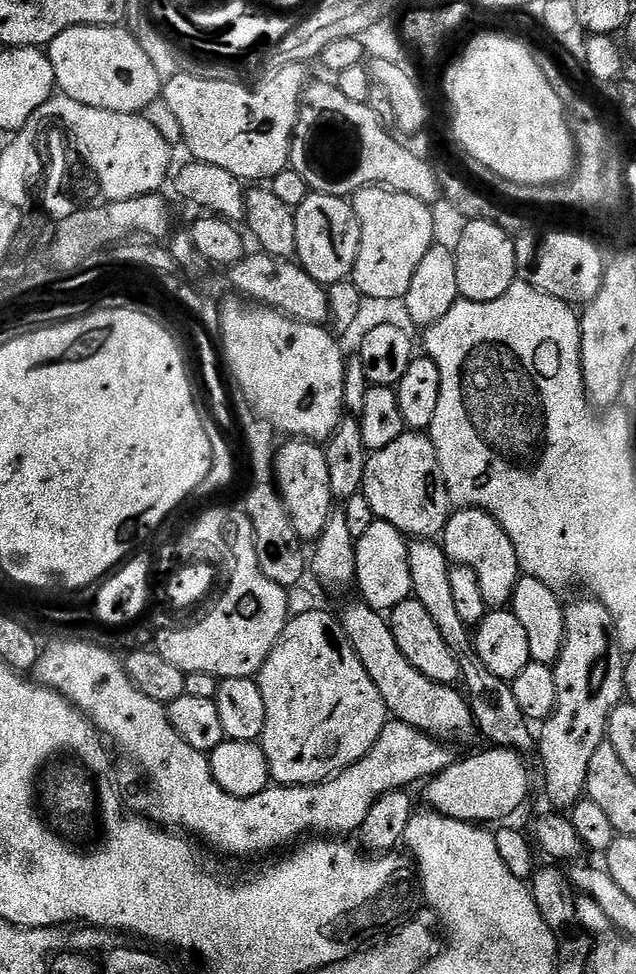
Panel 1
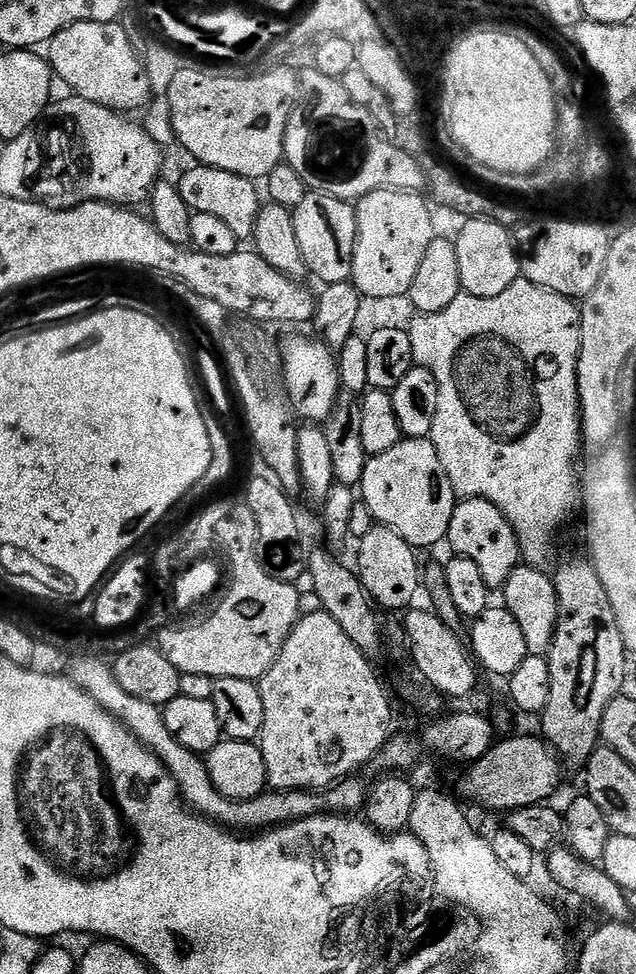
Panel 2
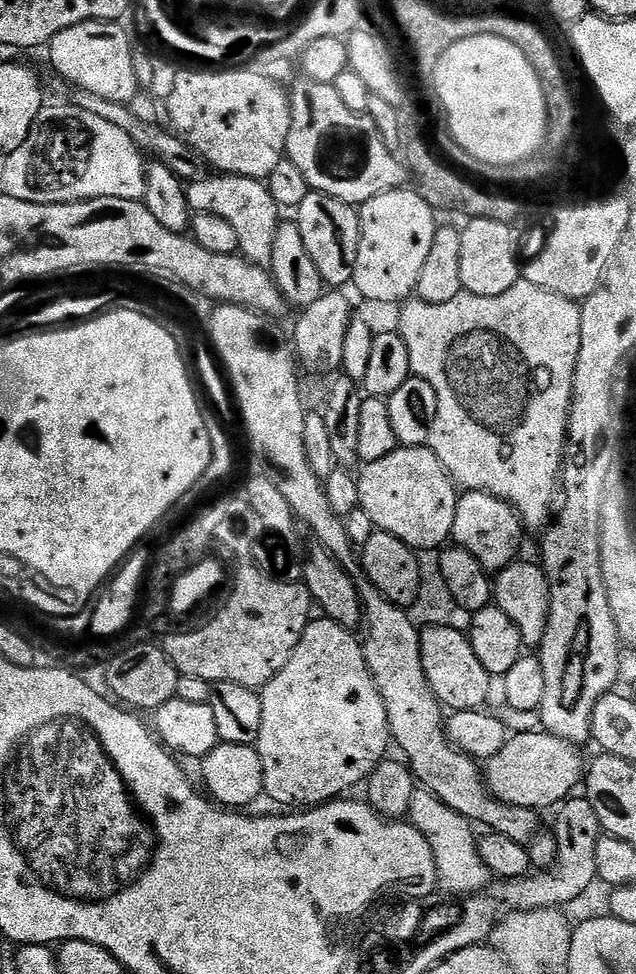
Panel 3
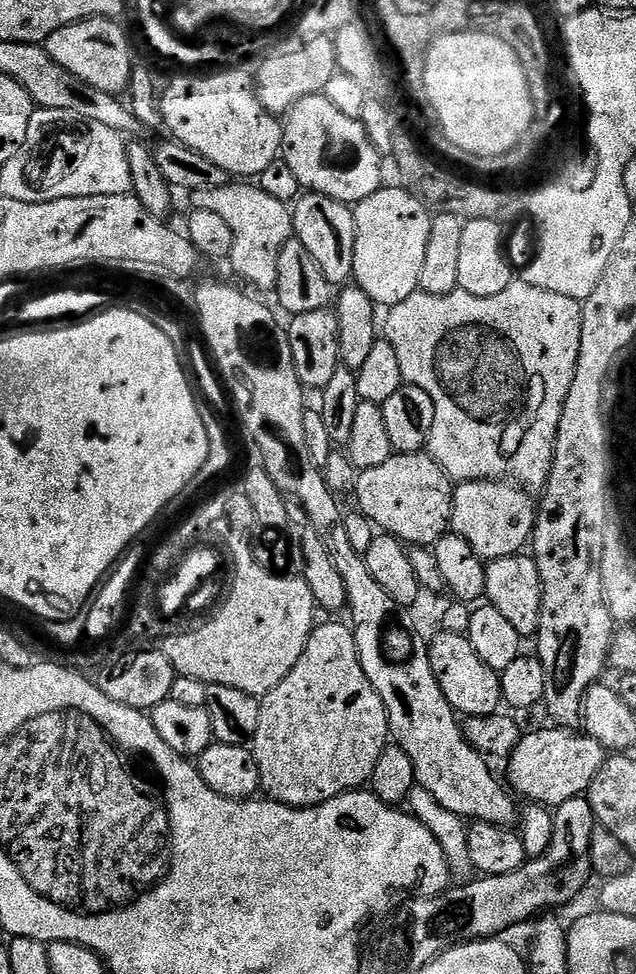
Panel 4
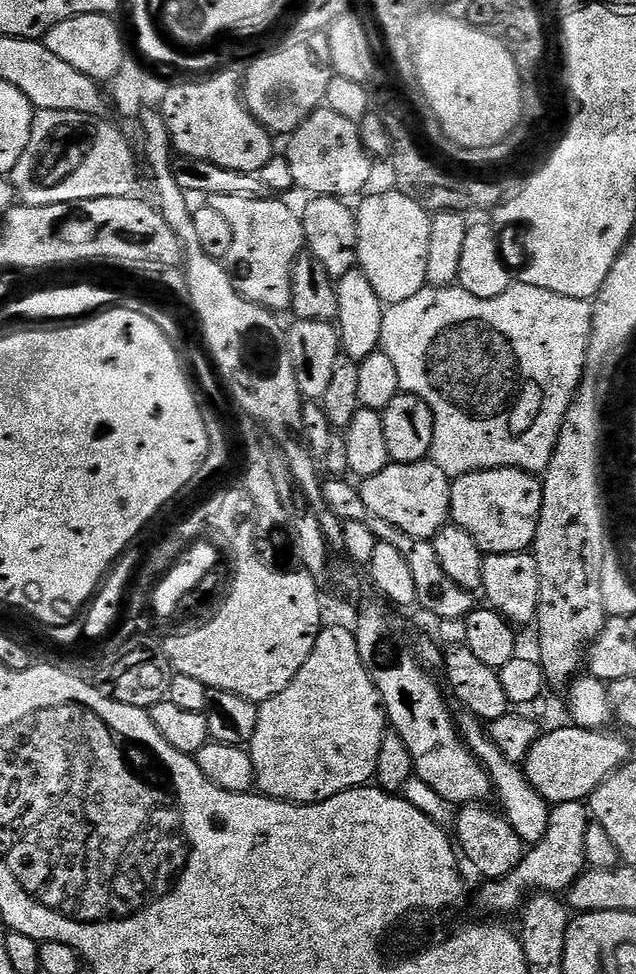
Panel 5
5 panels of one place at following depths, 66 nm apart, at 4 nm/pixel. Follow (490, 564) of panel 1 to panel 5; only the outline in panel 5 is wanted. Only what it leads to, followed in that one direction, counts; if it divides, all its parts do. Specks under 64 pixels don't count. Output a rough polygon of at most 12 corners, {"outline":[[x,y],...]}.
{"outline":[[521,468],[452,480],[451,523],[490,556],[528,552],[542,483]]}

